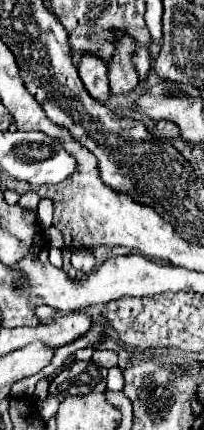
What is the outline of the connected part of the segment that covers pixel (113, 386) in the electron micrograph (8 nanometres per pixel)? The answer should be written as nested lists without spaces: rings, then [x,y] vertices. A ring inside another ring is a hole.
[[[110,368],[107,376],[107,389],[115,392],[122,391],[124,386],[123,373],[119,368]]]

